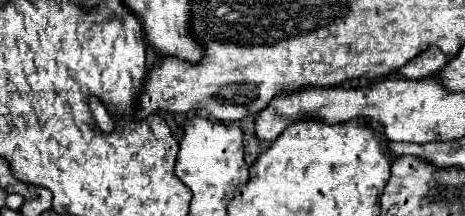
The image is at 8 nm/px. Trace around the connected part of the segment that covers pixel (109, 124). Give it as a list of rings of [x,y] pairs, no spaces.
[[[91,97],[91,99],[89,99],[89,109],[91,109],[91,113],[93,113],[95,125],[97,125],[103,133],[113,133],[113,131],[115,131],[115,119],[111,117],[109,109],[101,103],[101,99]]]

